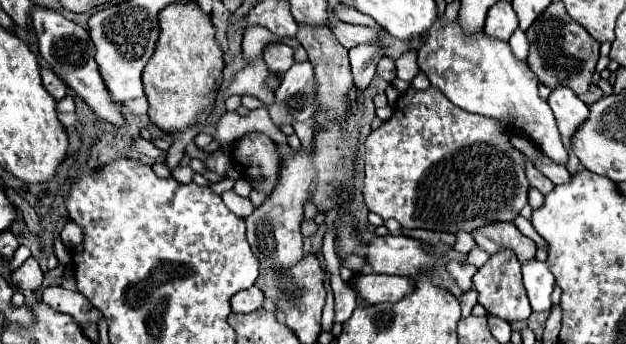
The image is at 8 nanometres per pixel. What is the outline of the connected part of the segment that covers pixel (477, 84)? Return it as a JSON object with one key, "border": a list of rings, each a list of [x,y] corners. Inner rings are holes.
{"border":[[[441,19],[423,37],[425,43],[417,51],[419,69],[425,71],[431,85],[441,89],[453,105],[469,113],[501,119],[513,133],[529,135],[551,161],[567,165],[569,155],[561,143],[555,115],[539,97],[539,81],[525,61],[513,57],[509,43],[489,41],[483,31],[469,37],[457,23],[447,25]]]}

